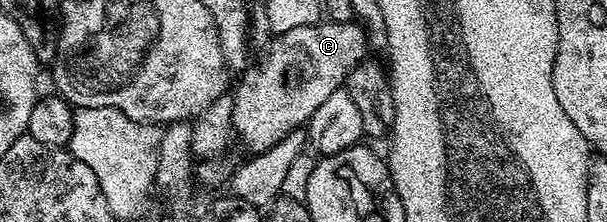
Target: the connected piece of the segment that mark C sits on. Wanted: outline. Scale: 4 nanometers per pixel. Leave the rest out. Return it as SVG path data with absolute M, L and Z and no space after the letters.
M316 20L305 26L282 29L279 34L281 35L278 38L276 35L264 51L265 59L258 66L250 65L240 75L241 83L238 84L233 99L234 106L241 106L240 130L245 130L245 137L239 140L240 145L253 154L261 154L271 149L292 130L302 129L315 112L315 108L319 108L319 104L324 104L327 96L331 96L331 92L342 89L345 77L358 63L366 61L367 58L365 30L356 20L351 22Z

